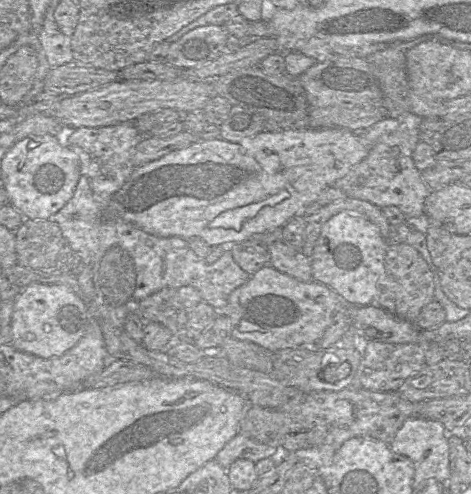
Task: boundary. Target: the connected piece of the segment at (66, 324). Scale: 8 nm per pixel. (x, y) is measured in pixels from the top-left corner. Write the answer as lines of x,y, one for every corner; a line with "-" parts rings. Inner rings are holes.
33,282
16,297
11,320
11,345
40,358
60,357
82,338
87,322
87,305
83,298
61,284

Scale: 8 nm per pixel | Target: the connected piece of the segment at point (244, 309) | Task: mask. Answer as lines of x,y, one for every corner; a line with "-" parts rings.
267,265
231,293
227,305
223,309
218,309
218,314
226,315
231,319
233,338
254,343
270,351
278,351
317,344
335,314
344,309
345,304
347,302
326,285
315,281
302,282

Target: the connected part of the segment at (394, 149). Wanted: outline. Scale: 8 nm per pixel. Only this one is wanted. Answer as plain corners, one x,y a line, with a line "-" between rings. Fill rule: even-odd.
408,111
397,118
384,118
364,131
354,132
368,148
368,155
347,175
338,179
333,186
344,191
347,197
370,202
381,209
396,206
403,212
406,220
424,216
425,201
432,191
424,183
421,171
416,168
413,160
415,147
422,139
421,122
421,117

